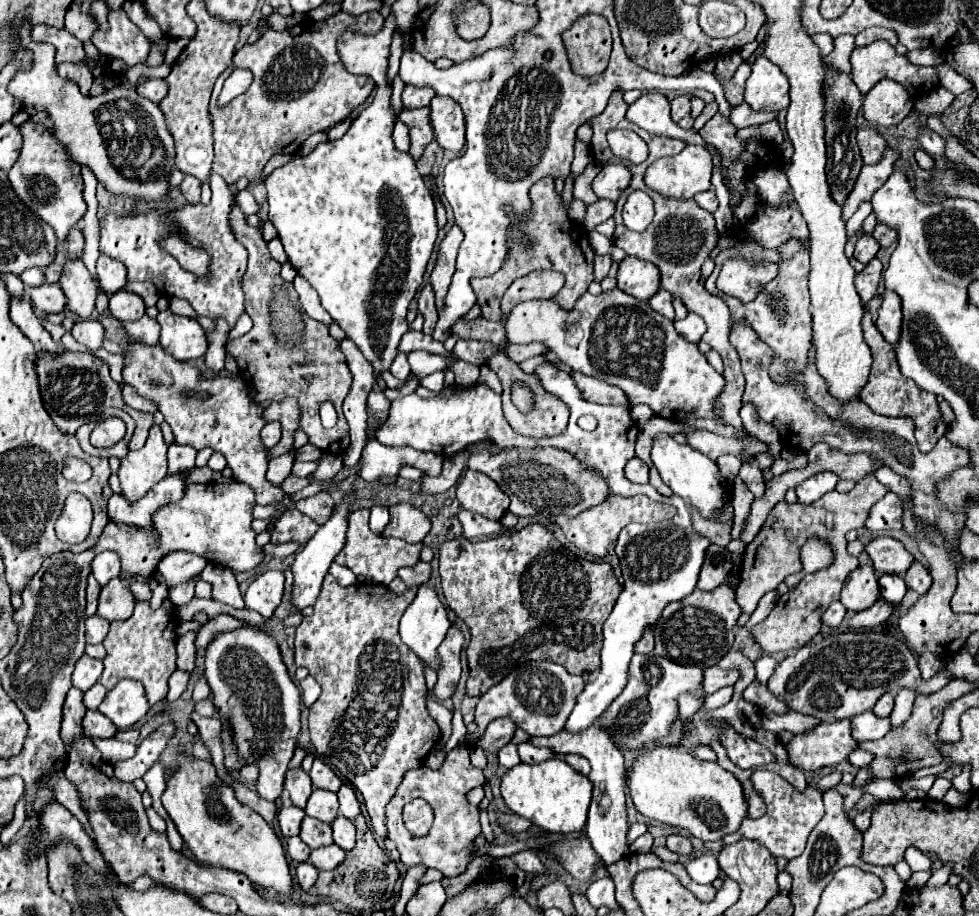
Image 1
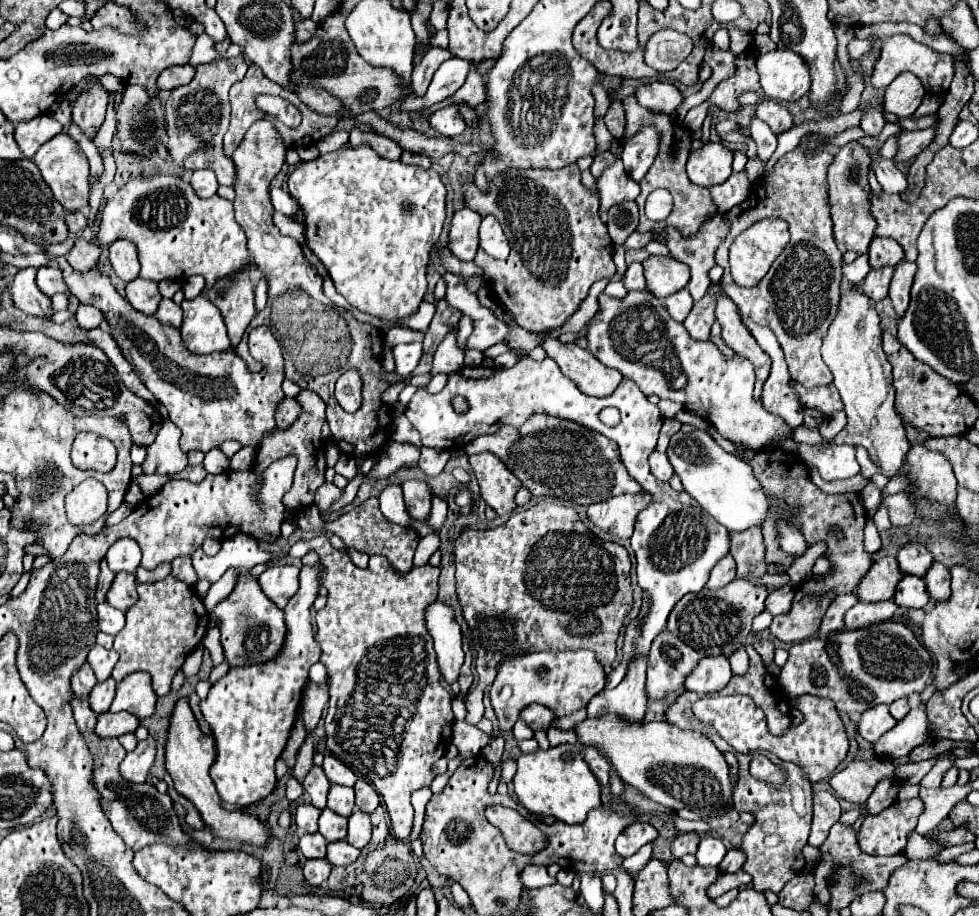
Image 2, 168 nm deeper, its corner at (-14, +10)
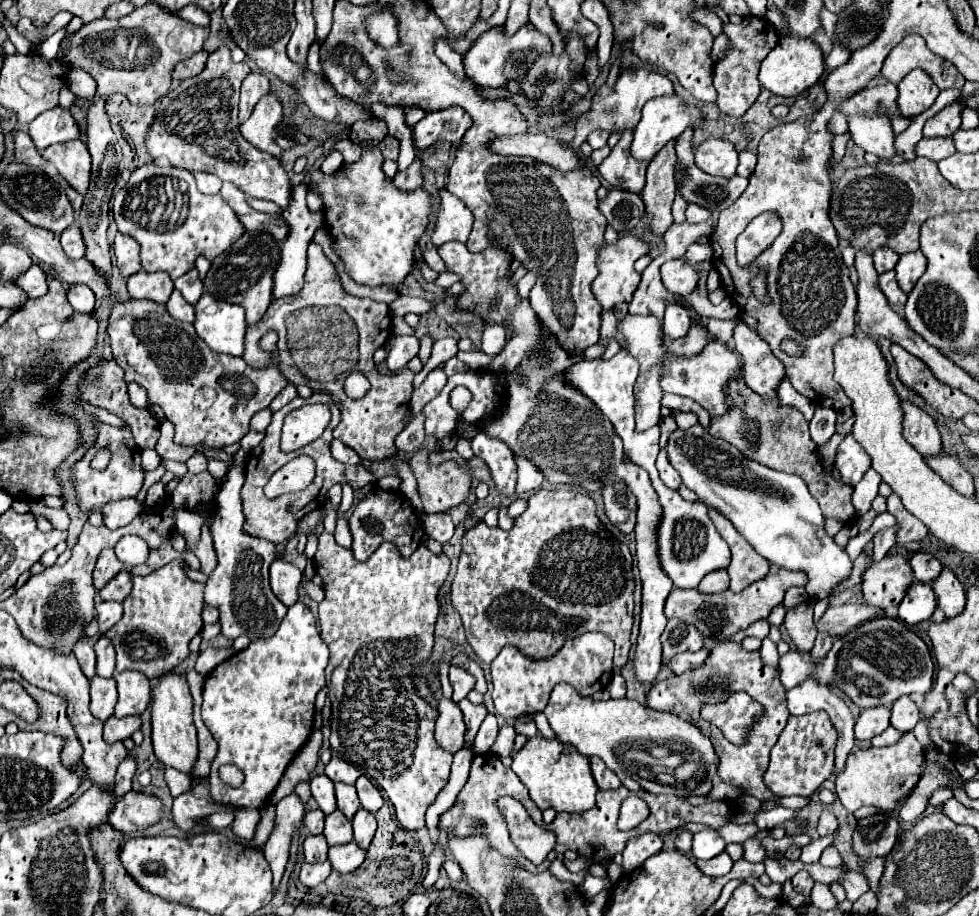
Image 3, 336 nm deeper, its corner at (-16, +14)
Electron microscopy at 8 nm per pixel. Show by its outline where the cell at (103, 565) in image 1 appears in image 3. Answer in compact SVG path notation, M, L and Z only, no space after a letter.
M122 536L114 550L116 550L118 560L126 568L144 564L146 558L148 558L148 544L142 538L138 538L138 536Z

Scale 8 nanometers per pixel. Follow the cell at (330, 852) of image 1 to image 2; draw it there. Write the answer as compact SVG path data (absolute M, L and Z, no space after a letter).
M338 840L338 842L328 844L326 860L328 860L332 866L348 866L348 864L352 864L358 856L360 856L360 850L354 848L352 844L348 844L348 840Z

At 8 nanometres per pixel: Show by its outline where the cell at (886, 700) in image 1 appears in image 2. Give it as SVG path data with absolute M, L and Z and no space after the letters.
M900 698L900 700L894 700L894 702L890 704L890 714L892 714L896 720L902 720L908 712L910 712L908 698Z

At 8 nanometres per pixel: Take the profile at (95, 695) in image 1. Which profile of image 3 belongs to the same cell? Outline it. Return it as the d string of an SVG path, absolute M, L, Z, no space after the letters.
M94 676L90 680L90 712L106 722L112 714L114 714L114 706L116 706L116 680L114 678L100 678L100 676Z

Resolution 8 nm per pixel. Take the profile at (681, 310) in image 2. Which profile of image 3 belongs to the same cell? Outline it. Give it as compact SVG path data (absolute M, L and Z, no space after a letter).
M670 304L664 314L664 332L668 338L676 340L688 332L690 326L690 310L678 304Z

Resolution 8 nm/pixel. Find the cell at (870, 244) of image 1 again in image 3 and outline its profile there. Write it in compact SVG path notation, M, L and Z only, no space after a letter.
M888 246L876 248L876 252L874 252L874 268L876 268L876 272L882 274L882 272L892 270L892 268L896 266L898 258L900 258L900 256L898 256L892 248L888 248Z

